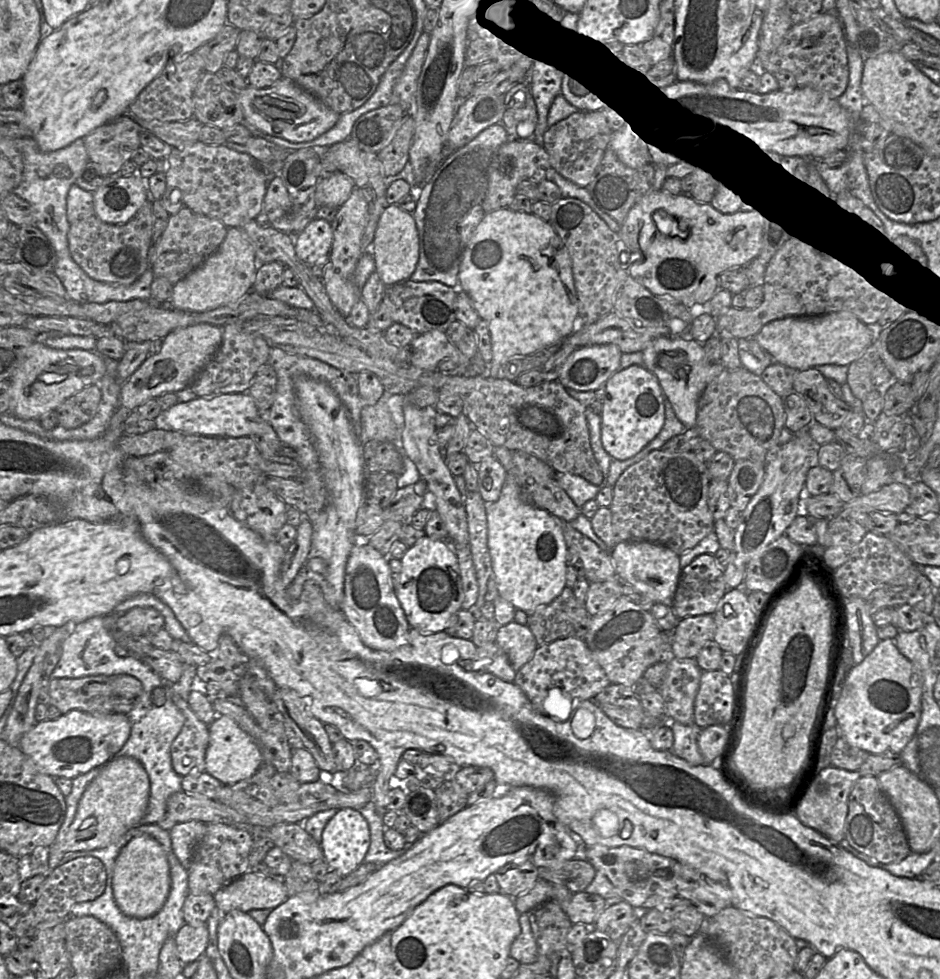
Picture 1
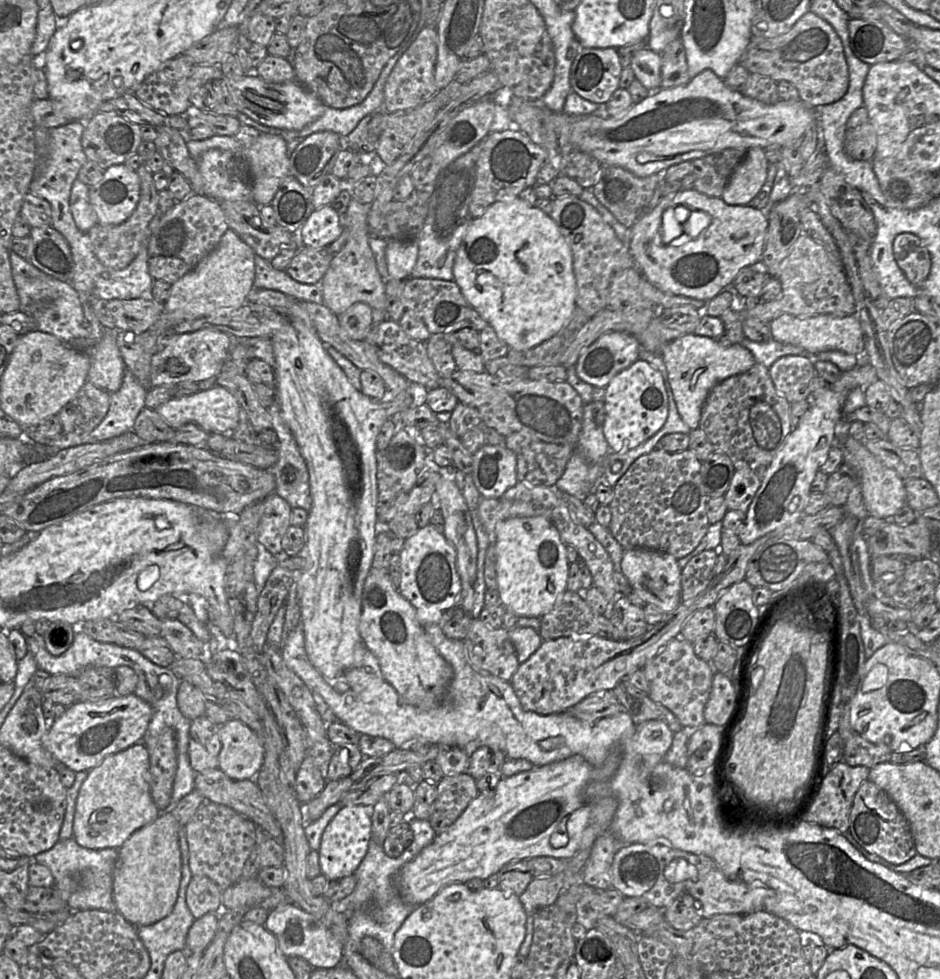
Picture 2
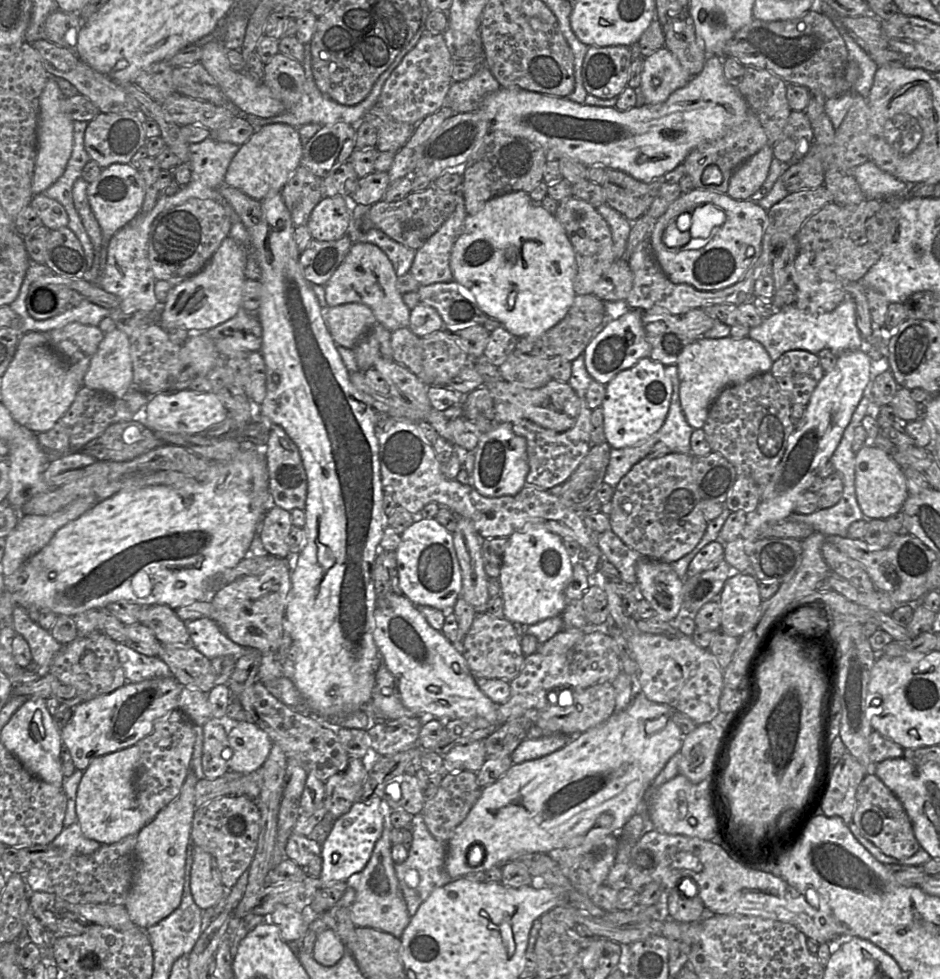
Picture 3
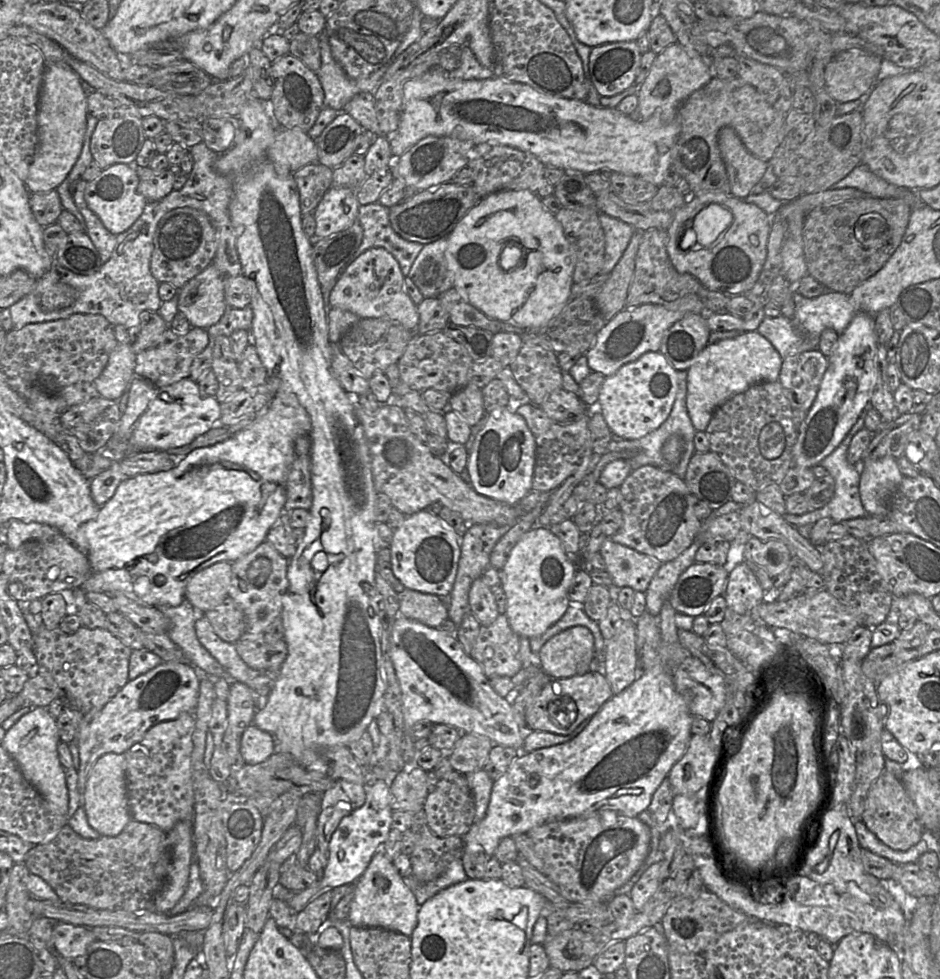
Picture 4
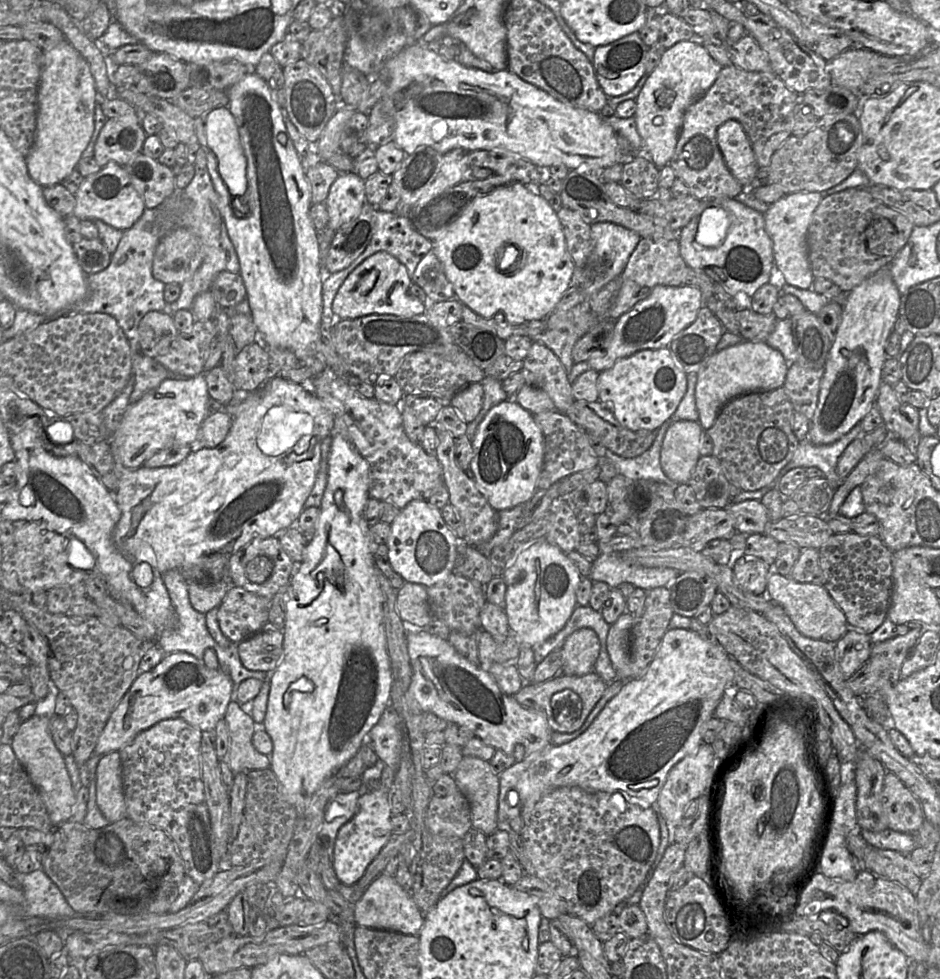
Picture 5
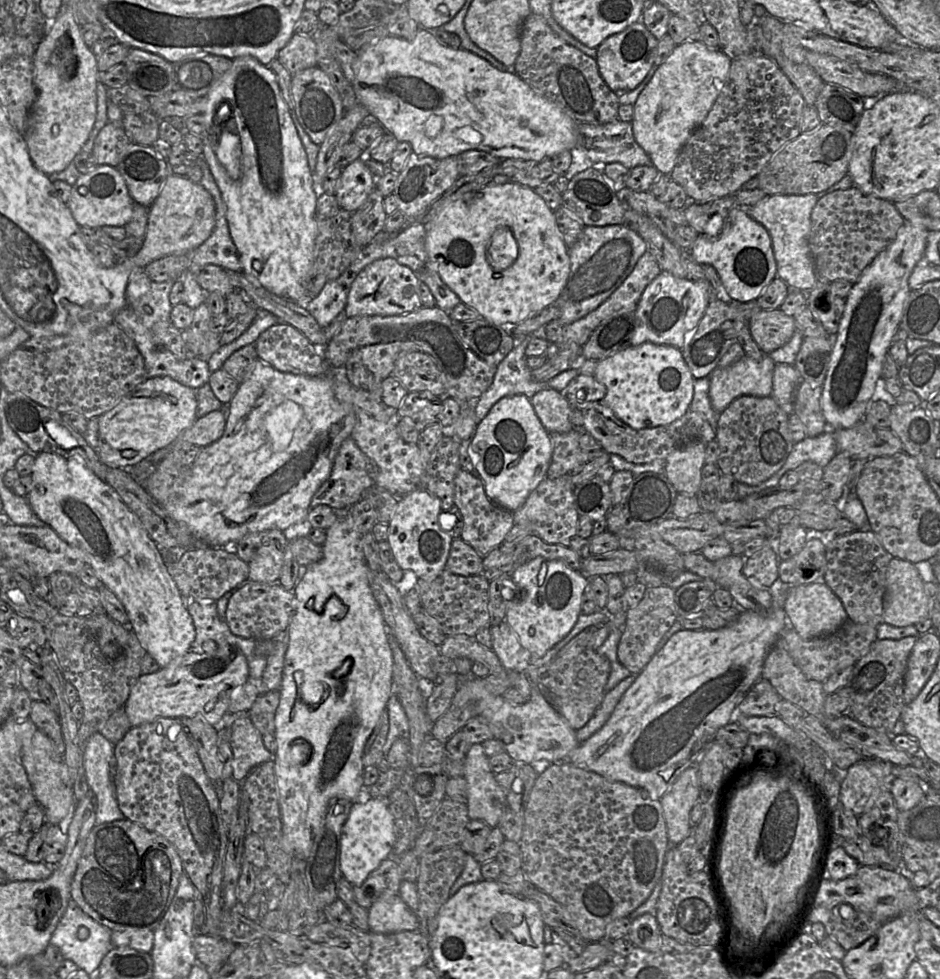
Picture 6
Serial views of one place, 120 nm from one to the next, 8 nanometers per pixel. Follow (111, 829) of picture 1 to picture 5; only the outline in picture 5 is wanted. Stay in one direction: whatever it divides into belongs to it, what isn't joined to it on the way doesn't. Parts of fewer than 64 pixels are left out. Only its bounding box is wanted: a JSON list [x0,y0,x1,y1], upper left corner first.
[96,752,126,823]

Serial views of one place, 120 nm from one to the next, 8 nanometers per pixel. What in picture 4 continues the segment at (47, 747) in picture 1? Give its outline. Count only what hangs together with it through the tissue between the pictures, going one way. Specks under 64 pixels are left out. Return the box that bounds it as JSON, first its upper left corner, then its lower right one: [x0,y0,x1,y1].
[74,662,207,798]

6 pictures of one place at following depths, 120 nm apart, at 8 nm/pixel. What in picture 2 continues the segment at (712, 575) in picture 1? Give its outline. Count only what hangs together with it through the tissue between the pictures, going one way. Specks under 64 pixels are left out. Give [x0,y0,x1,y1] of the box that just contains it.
[681,550,718,601]

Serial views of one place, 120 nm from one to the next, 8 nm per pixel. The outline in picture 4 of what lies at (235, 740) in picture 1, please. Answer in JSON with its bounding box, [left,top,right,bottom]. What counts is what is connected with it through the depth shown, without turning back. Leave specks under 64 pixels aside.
[240,723,276,764]

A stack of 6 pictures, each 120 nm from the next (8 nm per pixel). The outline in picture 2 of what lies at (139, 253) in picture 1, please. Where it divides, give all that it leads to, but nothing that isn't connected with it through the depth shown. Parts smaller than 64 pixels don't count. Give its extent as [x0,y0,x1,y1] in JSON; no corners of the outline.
[86,163,158,269]

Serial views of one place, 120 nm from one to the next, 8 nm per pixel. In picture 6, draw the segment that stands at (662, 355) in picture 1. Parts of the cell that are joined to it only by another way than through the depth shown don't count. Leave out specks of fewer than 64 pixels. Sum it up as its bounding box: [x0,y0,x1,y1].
[709,355,776,414]

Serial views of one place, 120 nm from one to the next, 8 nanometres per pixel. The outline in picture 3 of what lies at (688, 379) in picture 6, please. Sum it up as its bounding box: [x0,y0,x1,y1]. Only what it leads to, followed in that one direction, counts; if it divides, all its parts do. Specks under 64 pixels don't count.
[602,357,673,449]

